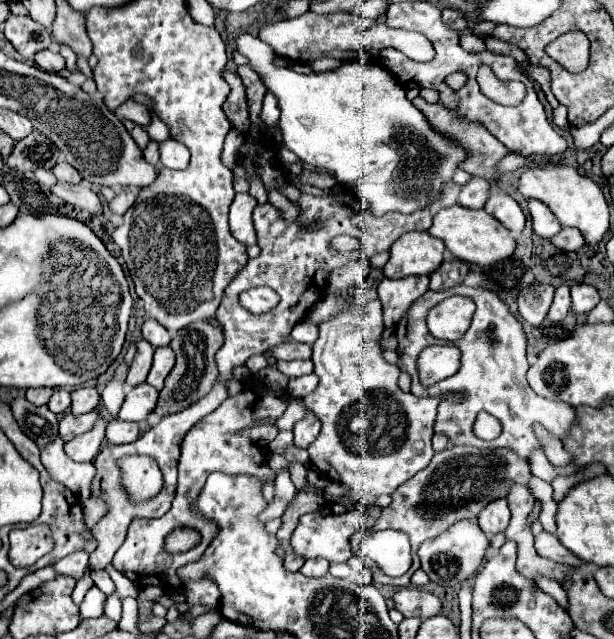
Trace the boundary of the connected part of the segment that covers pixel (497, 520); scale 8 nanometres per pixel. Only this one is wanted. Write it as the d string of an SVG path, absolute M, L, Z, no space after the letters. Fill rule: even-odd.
M497 498L493 500L491 504L487 504L481 514L477 516L477 524L481 526L481 530L487 534L487 536L493 536L497 532L503 532L509 524L509 506L507 506L507 500L505 498Z

